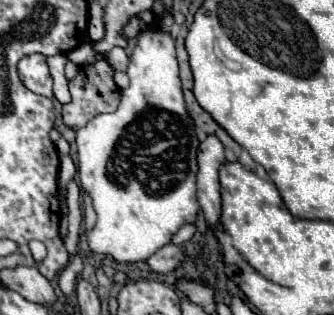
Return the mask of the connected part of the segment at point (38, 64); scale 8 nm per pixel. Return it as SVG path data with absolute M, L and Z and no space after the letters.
M42 54L24 56L18 64L18 72L20 72L20 80L28 90L52 98L52 76L46 64L46 56Z

